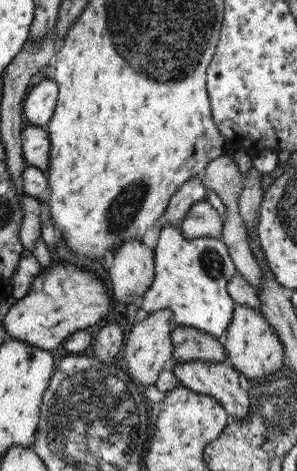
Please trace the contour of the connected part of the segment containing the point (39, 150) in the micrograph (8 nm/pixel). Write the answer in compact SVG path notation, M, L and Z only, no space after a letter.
M30 126L21 131L21 156L26 165L47 174L49 168L49 139L43 127Z

